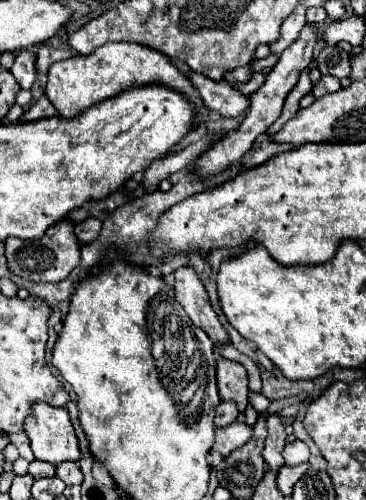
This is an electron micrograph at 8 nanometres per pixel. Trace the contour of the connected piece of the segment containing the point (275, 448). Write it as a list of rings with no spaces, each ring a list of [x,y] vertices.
[[[269,415],[267,417],[267,429],[269,429],[269,437],[265,441],[265,449],[263,449],[263,457],[267,461],[267,469],[277,469],[283,465],[283,447],[285,447],[285,439],[287,439],[287,433],[285,433],[285,427],[279,419],[279,415]]]

